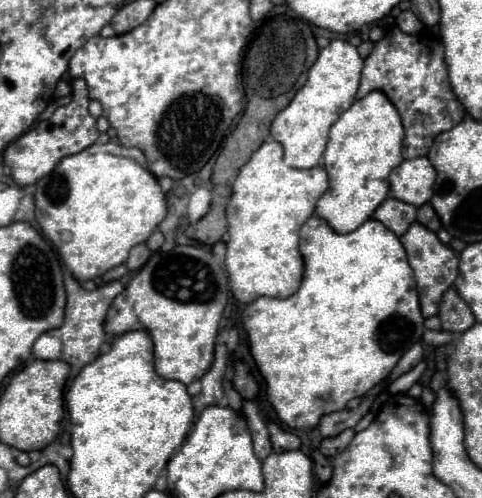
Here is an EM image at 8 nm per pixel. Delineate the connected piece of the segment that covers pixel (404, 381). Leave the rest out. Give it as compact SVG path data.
M425 361L419 362L413 369L394 380L388 387L391 394L407 393L413 384L418 382L427 365Z

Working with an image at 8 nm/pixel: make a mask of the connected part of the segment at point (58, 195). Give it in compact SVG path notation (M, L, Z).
M115 142L93 144L79 154L63 158L57 168L35 184L35 218L43 234L59 250L67 270L77 280L93 280L115 266L127 262L129 250L135 244L147 242L159 222L167 214L165 194L157 178L149 172L145 156L139 148L127 148Z

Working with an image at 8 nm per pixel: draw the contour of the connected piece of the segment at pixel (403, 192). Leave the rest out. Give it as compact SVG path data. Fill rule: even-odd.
M425 156L403 160L403 164L389 174L391 198L397 198L401 202L419 208L431 200L433 182L435 182L435 168Z

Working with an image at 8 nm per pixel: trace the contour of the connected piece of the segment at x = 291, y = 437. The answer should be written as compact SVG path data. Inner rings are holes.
M269 424L269 434L271 434L271 444L273 452L287 452L287 450L299 450L301 442L295 434L283 430L279 424Z

